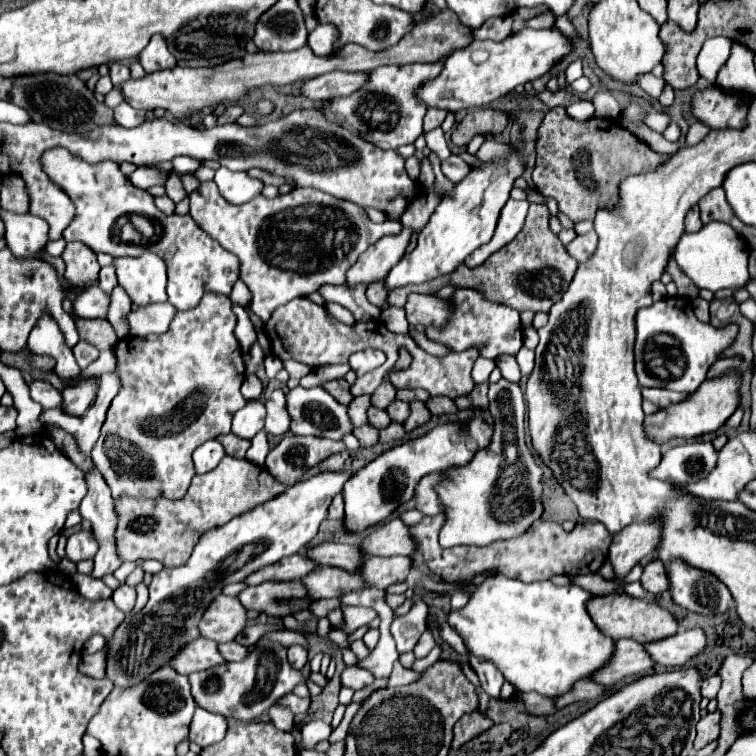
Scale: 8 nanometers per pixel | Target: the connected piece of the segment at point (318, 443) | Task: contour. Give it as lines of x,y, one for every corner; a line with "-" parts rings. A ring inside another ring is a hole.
287,434
265,460
265,468
287,486
301,480
303,472
331,454
343,452
345,444
339,440
319,436
295,436

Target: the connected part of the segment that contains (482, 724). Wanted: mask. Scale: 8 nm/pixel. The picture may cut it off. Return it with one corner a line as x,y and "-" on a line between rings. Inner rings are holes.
479,710
461,716
461,720
455,724
455,738
453,738
453,748
461,748
465,742
469,742
471,738
479,736
481,732
489,730
493,726
493,722
481,714

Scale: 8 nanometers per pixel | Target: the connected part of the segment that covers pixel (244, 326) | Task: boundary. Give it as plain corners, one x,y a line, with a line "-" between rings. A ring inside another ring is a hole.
233,304
232,308
237,316
234,334
241,345
242,351
247,353
257,340
255,328
250,321
248,314
241,306

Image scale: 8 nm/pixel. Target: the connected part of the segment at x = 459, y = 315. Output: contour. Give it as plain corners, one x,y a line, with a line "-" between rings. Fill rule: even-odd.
469,288
455,290
449,302
453,306
453,312
449,314
449,324
441,328
435,328
435,326
425,328
425,336
431,342
445,344
451,352
463,352
467,348
487,342
487,358
497,358
499,354
515,356
521,350
523,336
521,336
521,320
519,320
517,310
503,306
503,304
487,302
481,298
479,292
469,290

